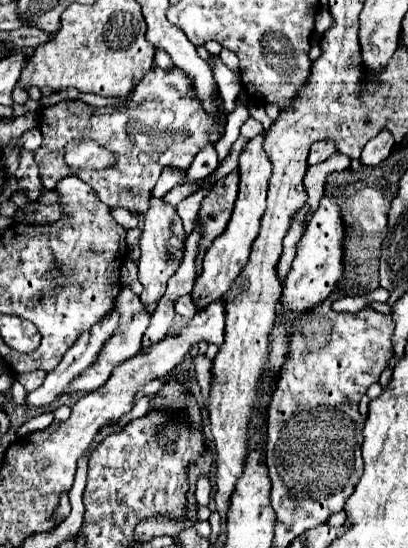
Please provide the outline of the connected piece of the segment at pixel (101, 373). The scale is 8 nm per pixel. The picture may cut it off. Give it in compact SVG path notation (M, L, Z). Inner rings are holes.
M124 286L122 292L118 294L118 300L114 300L114 308L118 308L118 312L122 316L122 324L118 324L118 332L114 332L114 336L110 336L110 344L106 344L106 348L102 348L102 356L98 356L98 364L94 364L94 368L88 368L86 372L82 372L82 376L78 376L78 380L74 380L74 384L70 384L70 388L66 388L66 392L76 392L76 390L94 392L94 390L98 390L110 378L112 370L118 364L122 364L124 360L128 360L130 356L134 356L140 350L142 336L144 336L152 316L146 312L140 298L128 286Z

